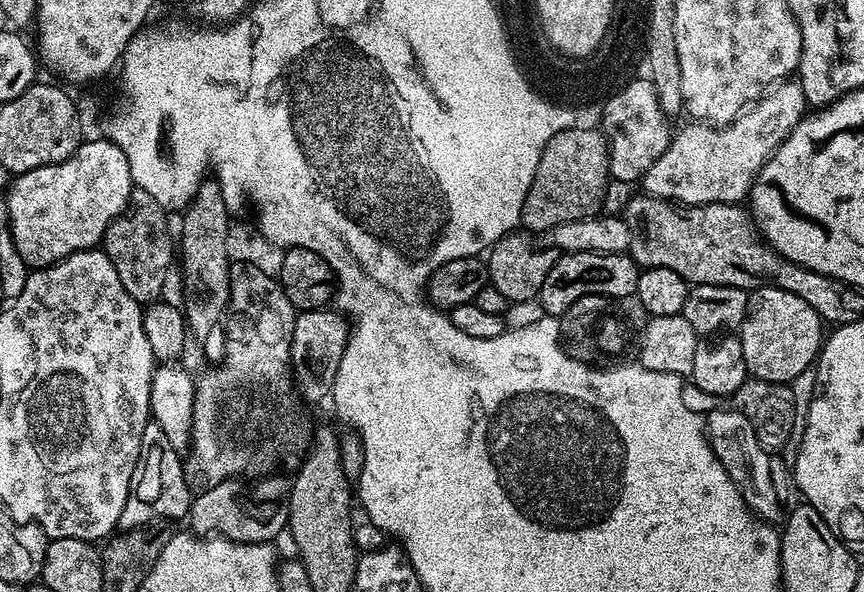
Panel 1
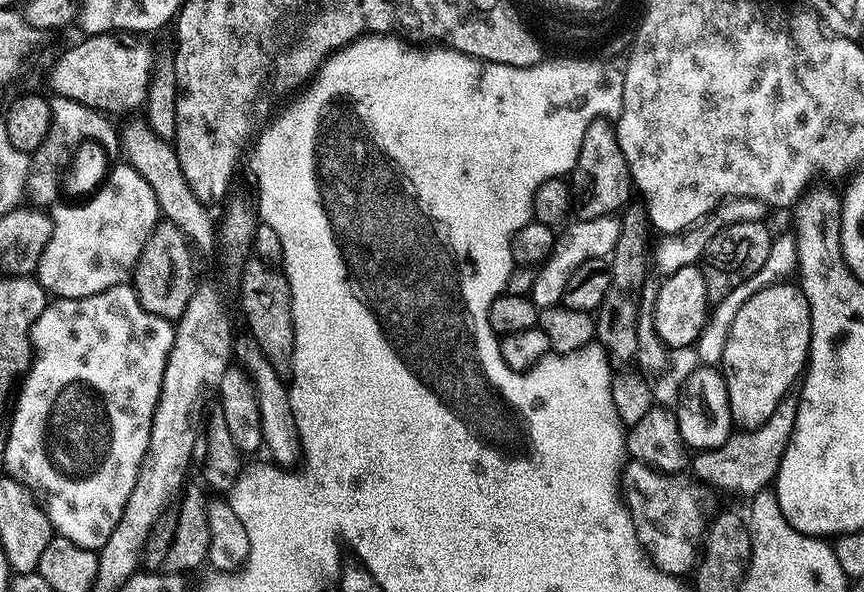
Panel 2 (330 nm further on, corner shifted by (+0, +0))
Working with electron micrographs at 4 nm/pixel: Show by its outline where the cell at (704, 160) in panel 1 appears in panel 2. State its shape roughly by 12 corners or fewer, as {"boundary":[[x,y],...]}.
{"boundary":[[573,219],[536,268],[530,299],[563,301],[582,262],[610,257],[621,221]]}

